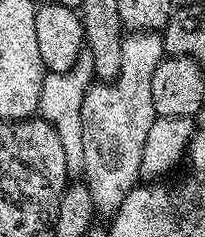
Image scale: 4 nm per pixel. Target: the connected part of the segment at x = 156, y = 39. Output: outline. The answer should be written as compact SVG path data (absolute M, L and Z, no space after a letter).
M132 32L122 41L122 68L112 82L97 81L89 86L82 100L82 181L90 188L90 197L94 202L97 215L111 216L122 208L122 200L141 181L142 148L146 148L146 136L150 133L150 124L158 117L154 108L154 96L150 93L150 80L154 68L165 57L164 39L156 32Z

